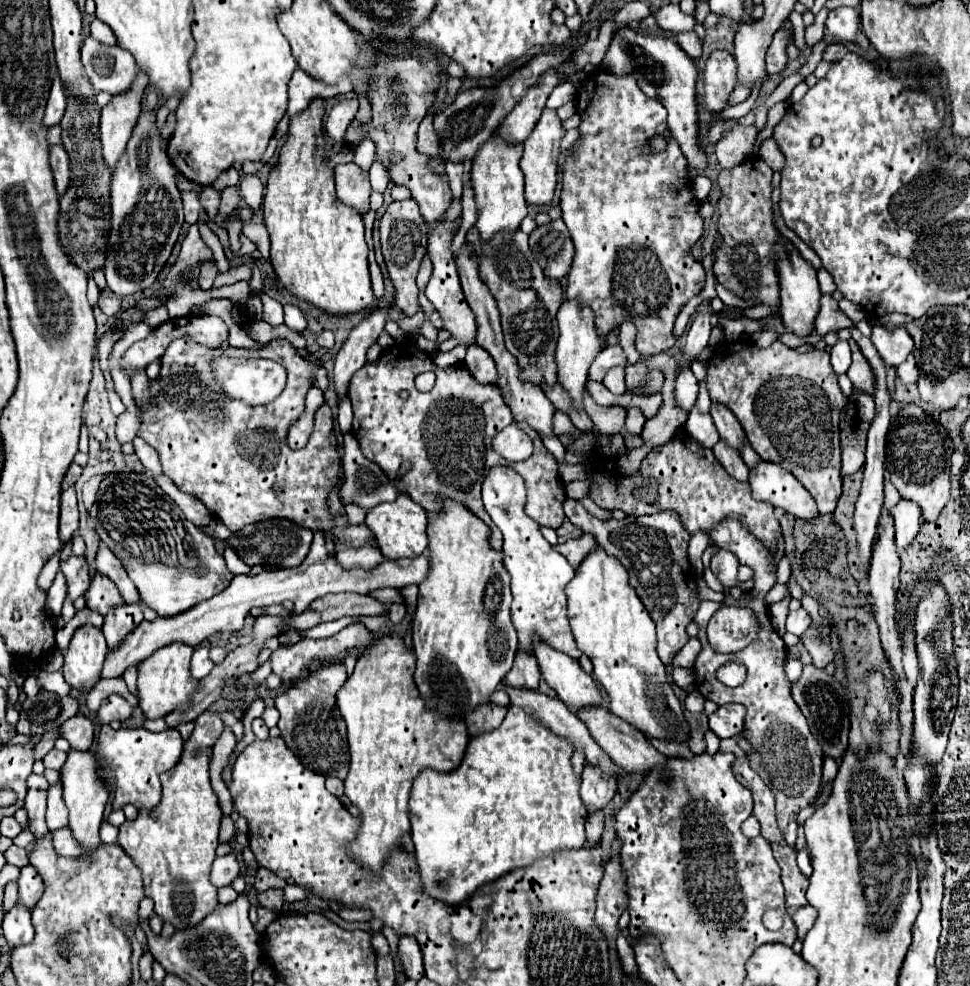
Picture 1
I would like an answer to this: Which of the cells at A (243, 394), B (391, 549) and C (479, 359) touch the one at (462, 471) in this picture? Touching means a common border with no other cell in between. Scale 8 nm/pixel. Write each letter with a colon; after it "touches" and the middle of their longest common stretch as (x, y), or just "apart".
A: apart
B: touches (415, 501)
C: touches (474, 377)

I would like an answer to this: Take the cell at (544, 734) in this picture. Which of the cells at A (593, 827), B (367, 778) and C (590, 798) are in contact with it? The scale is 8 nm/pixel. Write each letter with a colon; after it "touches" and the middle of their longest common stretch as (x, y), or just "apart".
A: touches (585, 828)
B: touches (436, 770)
C: touches (581, 797)

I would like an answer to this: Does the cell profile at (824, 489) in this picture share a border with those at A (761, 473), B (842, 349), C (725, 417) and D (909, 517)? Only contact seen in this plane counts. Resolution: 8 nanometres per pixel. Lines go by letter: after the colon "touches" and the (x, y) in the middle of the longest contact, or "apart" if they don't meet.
A: touches (796, 480)
B: touches (832, 365)
C: touches (734, 416)
D: apart

